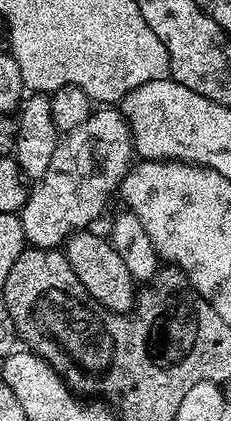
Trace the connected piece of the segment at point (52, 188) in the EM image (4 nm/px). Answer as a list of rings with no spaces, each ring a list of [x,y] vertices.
[[[113,106],[90,111],[87,122],[58,139],[47,170],[25,197],[19,215],[26,241],[35,248],[57,250],[73,233],[93,226],[109,200],[109,191],[120,185],[134,160],[133,135],[125,116]]]

